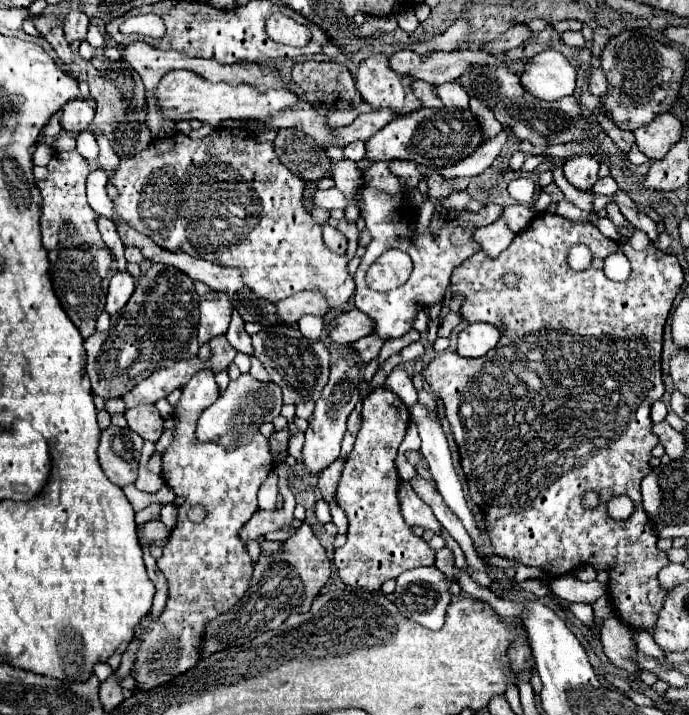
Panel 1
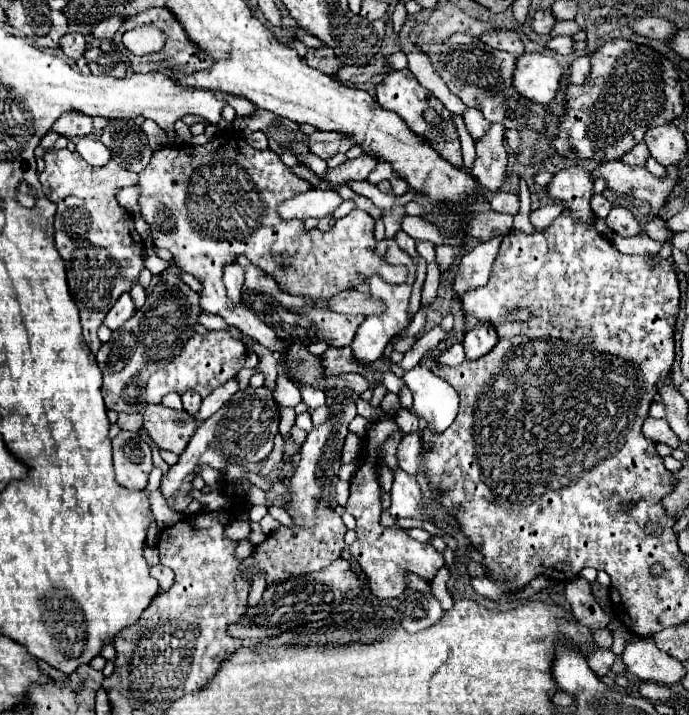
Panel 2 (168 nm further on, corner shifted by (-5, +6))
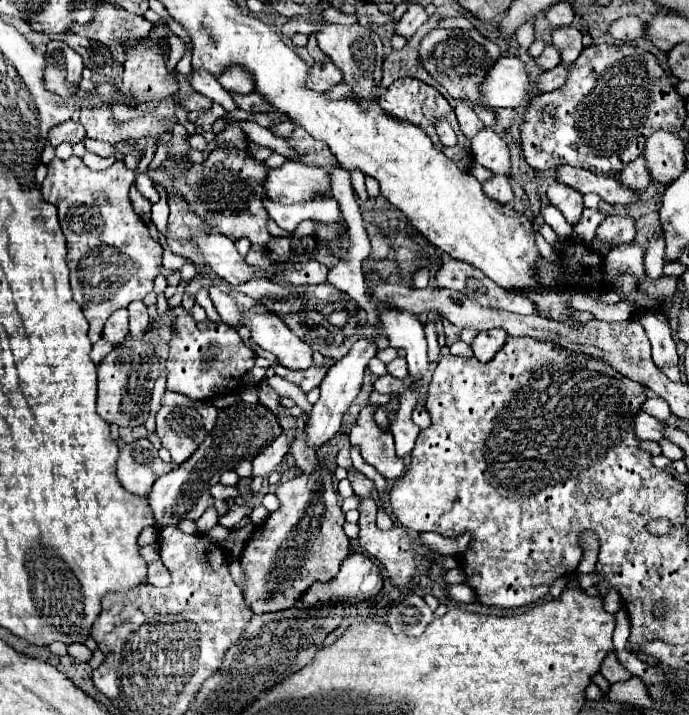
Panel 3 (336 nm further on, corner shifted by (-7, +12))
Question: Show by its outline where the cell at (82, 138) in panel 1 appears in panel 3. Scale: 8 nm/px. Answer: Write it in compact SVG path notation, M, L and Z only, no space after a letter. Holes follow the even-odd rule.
M86 152L82 160L84 160L84 164L86 164L88 168L92 168L92 170L106 170L106 168L110 168L110 166L116 162L114 156L110 156L110 158L100 158L100 156L90 154L90 152Z

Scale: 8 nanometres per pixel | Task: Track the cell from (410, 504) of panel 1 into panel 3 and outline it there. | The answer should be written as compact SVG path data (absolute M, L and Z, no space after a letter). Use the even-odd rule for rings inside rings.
M366 406L356 424L352 426L348 438L350 438L350 444L356 446L364 458L366 464L374 466L386 480L398 480L404 476L406 468L404 468L404 462L402 458L396 456L396 450L394 450L394 440L390 436L388 430L380 428L372 414L374 414L376 406Z

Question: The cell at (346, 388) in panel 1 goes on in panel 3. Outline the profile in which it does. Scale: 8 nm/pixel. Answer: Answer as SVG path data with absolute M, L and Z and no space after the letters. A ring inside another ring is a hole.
M320 466L320 472L302 474L280 484L274 494L280 500L280 508L252 530L240 556L240 566L246 574L246 582L242 586L244 604L254 614L292 608L298 602L298 598L306 592L306 588L310 588L314 582L332 580L338 574L342 560L348 556L350 546L350 540L342 530L346 518L338 506L338 496L332 486L332 474L324 466Z

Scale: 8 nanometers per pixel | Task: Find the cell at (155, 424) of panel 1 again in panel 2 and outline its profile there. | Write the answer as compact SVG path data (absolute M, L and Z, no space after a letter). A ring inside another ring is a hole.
M162 404L146 406L144 410L144 430L158 444L158 448L172 450L176 454L184 452L184 446L196 430L196 422L188 412L178 412Z

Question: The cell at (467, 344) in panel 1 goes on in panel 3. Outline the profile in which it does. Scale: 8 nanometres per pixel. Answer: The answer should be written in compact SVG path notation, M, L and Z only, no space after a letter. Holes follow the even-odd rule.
M480 332L474 342L472 342L472 350L474 350L474 356L480 360L480 362L490 362L494 358L494 354L506 344L508 336L504 332Z

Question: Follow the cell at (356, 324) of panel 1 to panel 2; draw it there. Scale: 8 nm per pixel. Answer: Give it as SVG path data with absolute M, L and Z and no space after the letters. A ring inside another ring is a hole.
M248 262L242 268L246 272L244 294L242 294L244 306L250 308L256 314L256 318L262 320L264 324L268 324L280 338L294 340L294 342L304 342L304 344L324 339L334 348L348 346L353 341L361 322L358 318L355 317L350 320L350 316L330 312L330 310L324 310L324 308L304 308L302 298L292 300L292 296L280 292L276 282L268 274L264 274L260 268L256 268L252 262ZM292 302L296 302L296 306L292 306ZM336 328L344 328L344 334L336 334L336 332L342 332L342 330L336 330ZM310 338L312 339L310 340Z

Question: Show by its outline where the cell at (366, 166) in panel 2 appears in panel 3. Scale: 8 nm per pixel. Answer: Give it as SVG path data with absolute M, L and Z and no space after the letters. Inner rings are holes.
M286 162L282 168L270 170L264 180L264 192L270 200L296 204L330 192L330 176L322 168L306 168L306 164Z

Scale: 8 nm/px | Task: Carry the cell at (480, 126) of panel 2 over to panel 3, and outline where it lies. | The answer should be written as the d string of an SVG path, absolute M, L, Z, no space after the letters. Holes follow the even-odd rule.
M484 128L472 140L474 160L498 176L510 176L508 146L492 128Z

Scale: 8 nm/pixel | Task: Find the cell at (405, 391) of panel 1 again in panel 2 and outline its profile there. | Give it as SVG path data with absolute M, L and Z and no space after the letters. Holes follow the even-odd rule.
M386 372L384 374L384 386L388 388L388 392L394 392L394 394L400 394L402 392L402 388L406 386L406 382L404 382L404 378L400 378L400 376L396 376L394 372Z

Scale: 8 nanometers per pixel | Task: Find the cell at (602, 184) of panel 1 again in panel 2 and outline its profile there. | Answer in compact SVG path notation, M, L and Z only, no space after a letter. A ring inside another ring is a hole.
M594 194L592 196L592 212L598 218L606 218L610 212L610 202L604 198L604 194Z

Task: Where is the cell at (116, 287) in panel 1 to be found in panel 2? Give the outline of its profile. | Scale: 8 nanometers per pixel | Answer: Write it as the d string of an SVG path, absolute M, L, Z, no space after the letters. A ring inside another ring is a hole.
M124 292L124 294L116 300L116 304L112 306L112 310L106 314L104 324L106 324L110 330L118 330L118 328L134 314L134 310L136 310L136 306L134 306L134 300L132 300L130 292Z

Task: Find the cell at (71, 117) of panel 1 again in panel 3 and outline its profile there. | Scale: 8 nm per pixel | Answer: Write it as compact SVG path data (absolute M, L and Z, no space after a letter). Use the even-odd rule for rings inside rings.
M68 120L68 122L64 122L64 124L58 124L58 128L52 128L48 140L50 140L50 144L56 148L56 146L62 144L62 142L70 142L70 144L74 146L74 144L78 144L84 136L86 136L86 134L84 134L84 128L80 126L80 122Z

